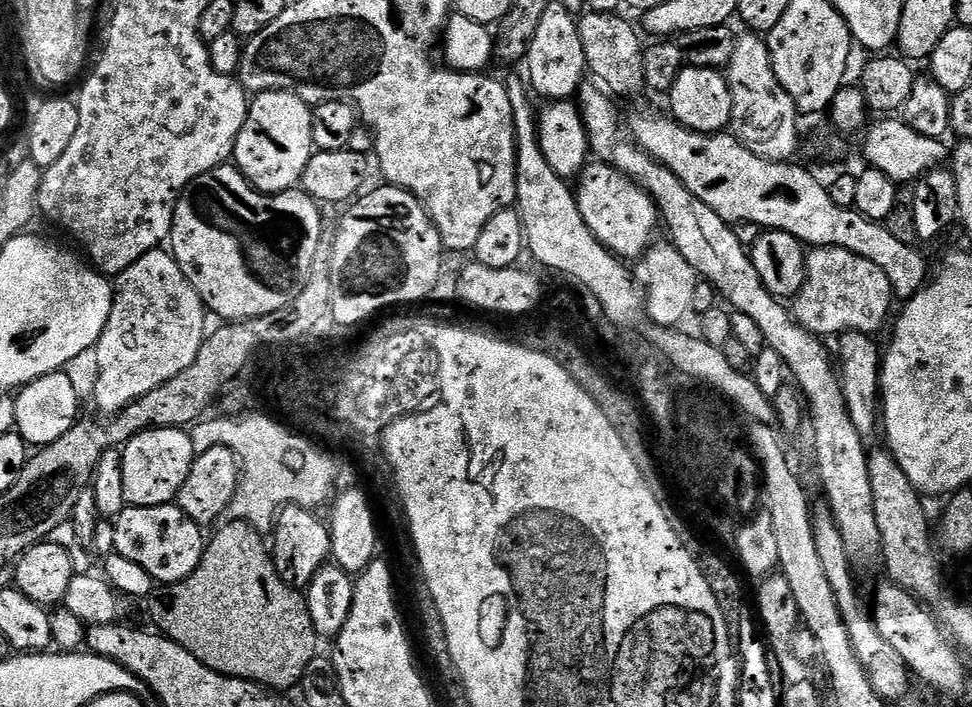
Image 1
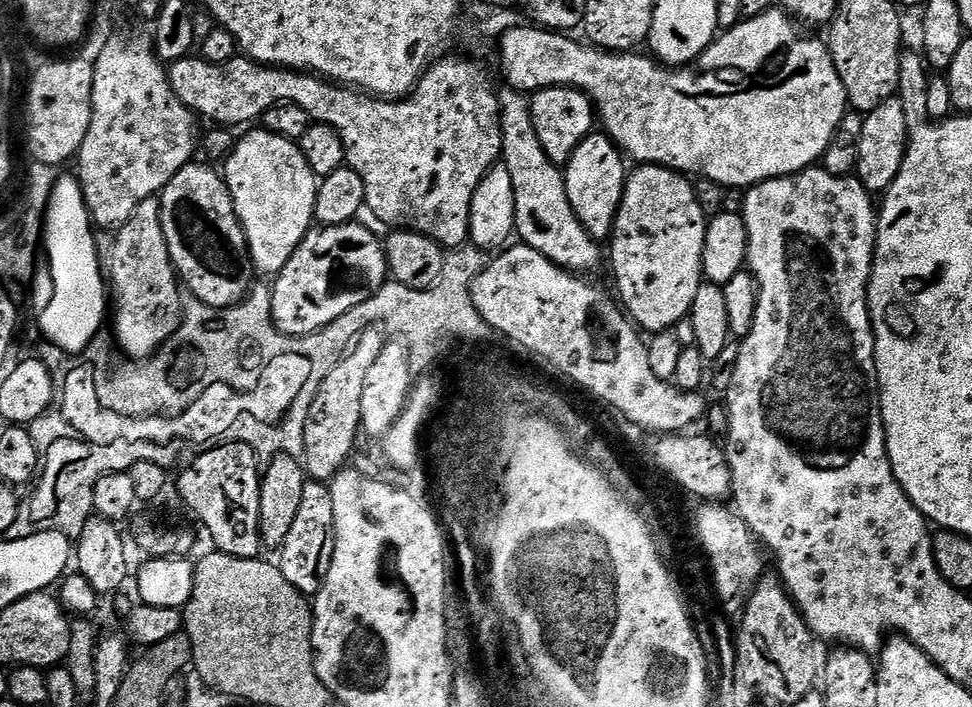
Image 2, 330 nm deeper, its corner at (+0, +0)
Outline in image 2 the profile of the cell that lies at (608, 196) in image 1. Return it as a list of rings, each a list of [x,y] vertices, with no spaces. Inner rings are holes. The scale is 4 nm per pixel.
[[[645,164],[637,169],[633,176],[631,173],[624,181],[620,209],[616,221],[612,223],[612,272],[616,275],[616,288],[620,291],[618,300],[625,313],[645,333],[655,334],[675,329],[676,324],[689,315],[702,283],[702,254],[708,220],[702,206],[698,206],[693,181],[687,175],[658,164]]]

